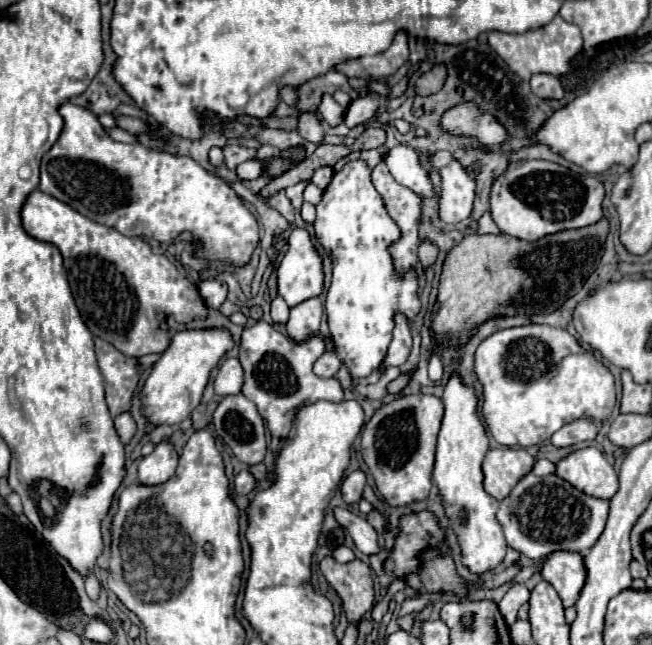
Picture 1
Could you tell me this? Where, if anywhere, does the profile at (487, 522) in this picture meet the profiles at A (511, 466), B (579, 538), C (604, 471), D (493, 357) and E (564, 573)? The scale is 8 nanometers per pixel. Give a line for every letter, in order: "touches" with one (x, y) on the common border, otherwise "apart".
A: touches (483, 478)
B: touches (500, 524)
C: apart
D: touches (486, 428)
E: apart

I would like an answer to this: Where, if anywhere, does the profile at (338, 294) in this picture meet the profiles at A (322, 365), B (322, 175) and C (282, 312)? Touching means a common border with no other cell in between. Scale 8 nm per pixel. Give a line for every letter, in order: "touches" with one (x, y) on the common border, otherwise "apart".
A: touches (338, 356)
B: touches (330, 180)
C: apart

